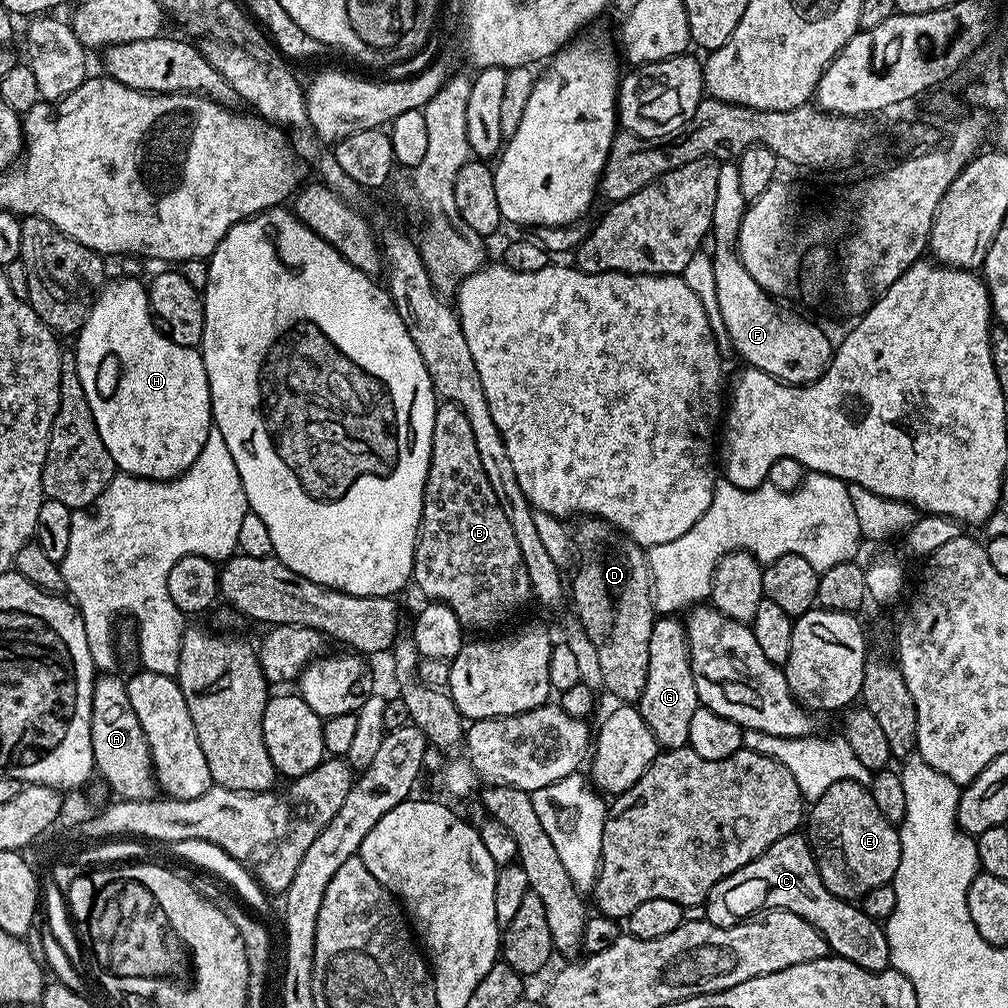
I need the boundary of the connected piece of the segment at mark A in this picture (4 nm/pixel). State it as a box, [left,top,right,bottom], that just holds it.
[90,674,157,800]

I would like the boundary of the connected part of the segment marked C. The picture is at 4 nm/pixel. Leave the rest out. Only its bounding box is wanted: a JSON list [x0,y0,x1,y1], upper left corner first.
[706,834,890,972]

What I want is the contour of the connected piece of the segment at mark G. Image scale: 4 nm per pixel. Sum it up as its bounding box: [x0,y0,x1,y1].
[638,614,700,749]

